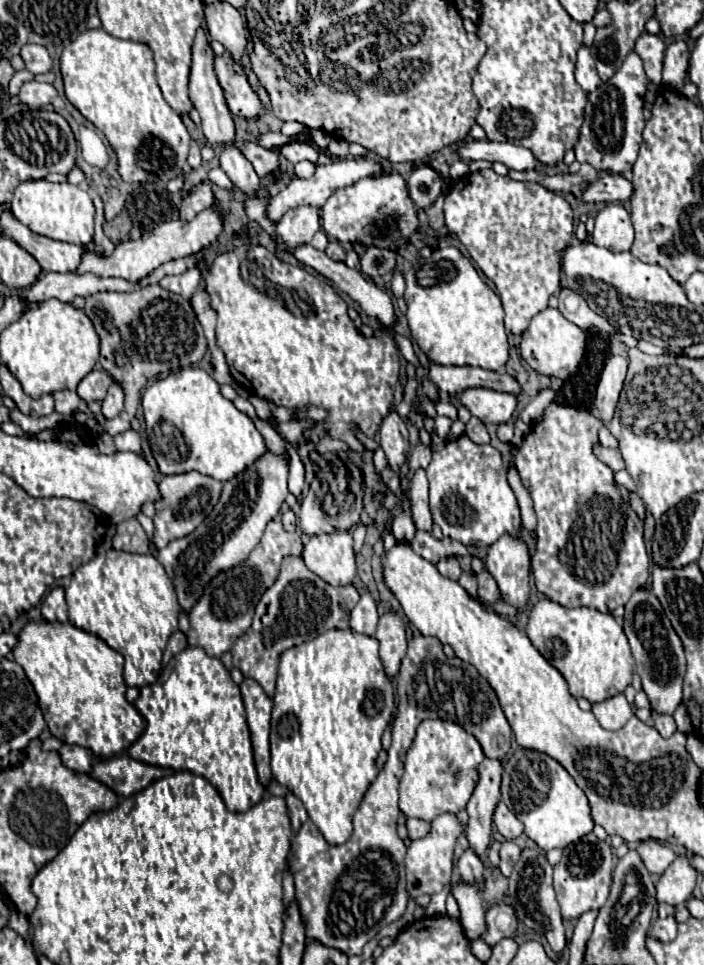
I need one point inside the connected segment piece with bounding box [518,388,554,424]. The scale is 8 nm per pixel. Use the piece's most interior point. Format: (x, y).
(534, 409)

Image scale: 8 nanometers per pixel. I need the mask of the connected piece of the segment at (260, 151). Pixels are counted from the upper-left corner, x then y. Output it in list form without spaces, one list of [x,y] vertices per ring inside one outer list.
[[[244,142],[242,152],[244,152],[246,160],[254,166],[258,176],[266,176],[266,174],[272,174],[278,170],[278,156],[272,150],[266,150],[252,142]]]

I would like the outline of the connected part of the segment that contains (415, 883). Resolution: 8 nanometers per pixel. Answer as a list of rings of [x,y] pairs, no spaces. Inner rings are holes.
[[[440,814],[436,822],[432,822],[432,830],[426,838],[414,840],[408,846],[406,854],[406,890],[412,898],[422,894],[436,894],[440,892],[452,878],[452,858],[454,858],[454,844],[456,838],[462,834],[462,826],[458,824],[454,814]]]

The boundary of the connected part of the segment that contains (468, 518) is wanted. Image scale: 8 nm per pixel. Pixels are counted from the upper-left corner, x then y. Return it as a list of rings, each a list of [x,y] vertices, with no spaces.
[[[460,436],[456,440],[448,440],[442,450],[436,450],[432,454],[432,462],[426,468],[426,476],[430,482],[430,512],[434,518],[434,524],[438,524],[444,532],[444,536],[450,536],[464,546],[490,546],[494,544],[502,534],[518,534],[520,532],[520,510],[516,496],[506,480],[506,470],[502,466],[502,456],[496,448],[490,444],[474,444],[468,436]]]

